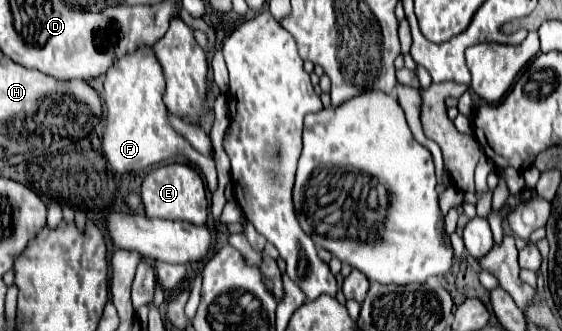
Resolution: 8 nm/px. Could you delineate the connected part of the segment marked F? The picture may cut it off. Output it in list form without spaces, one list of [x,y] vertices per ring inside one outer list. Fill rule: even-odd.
[[[141,45],[129,57],[117,59],[105,75],[105,93],[103,103],[107,111],[107,129],[103,133],[103,155],[109,161],[109,167],[115,173],[143,171],[155,163],[185,157],[197,165],[209,185],[209,191],[217,191],[217,171],[211,157],[201,155],[191,147],[191,143],[179,135],[167,117],[167,107],[163,103],[165,95],[165,77],[163,69],[153,53],[153,47]]]

